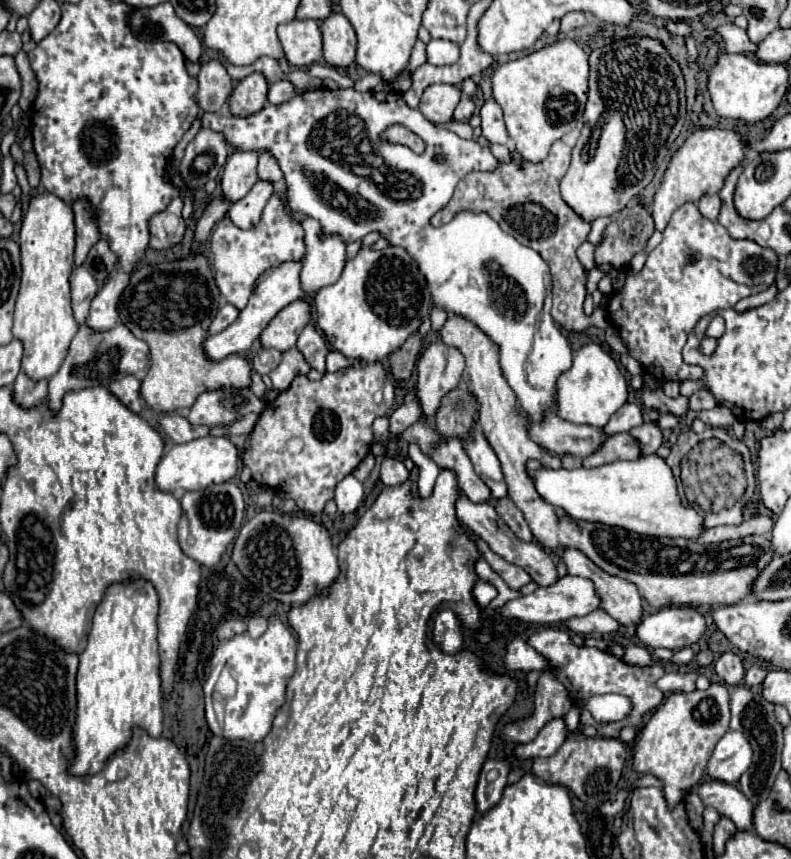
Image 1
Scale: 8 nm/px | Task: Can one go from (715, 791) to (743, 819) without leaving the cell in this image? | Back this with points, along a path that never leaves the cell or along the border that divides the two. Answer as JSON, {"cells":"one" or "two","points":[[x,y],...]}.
{"cells":"one","points":[[728,798]]}

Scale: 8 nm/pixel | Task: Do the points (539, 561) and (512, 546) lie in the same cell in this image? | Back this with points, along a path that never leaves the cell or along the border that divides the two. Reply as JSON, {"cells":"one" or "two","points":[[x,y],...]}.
{"cells":"one","points":[[526,556]]}

